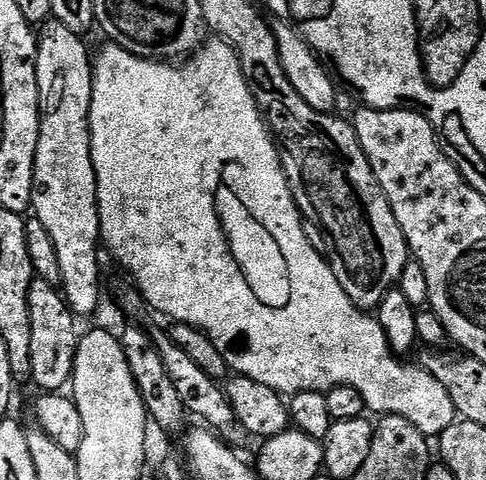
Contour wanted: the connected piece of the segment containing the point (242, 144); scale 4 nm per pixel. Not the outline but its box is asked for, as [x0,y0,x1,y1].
[90,36,456,436]

